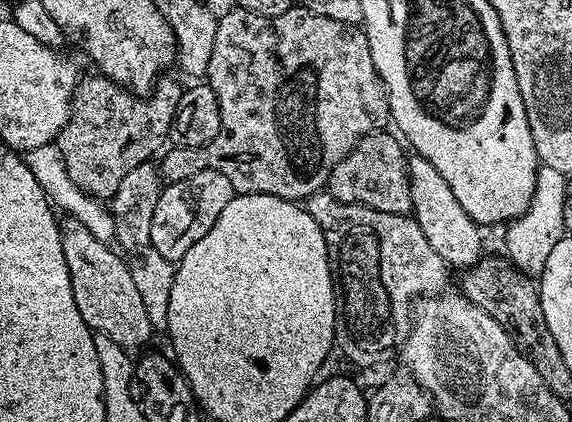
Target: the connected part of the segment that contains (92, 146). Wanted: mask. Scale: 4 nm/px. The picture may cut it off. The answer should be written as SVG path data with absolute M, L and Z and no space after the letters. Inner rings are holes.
M93 74L87 79L85 76L74 90L70 119L56 142L72 181L76 181L84 193L110 201L132 169L151 162L153 155L157 156L167 146L179 92L155 90L153 95L158 103L149 103L146 97L121 87L105 75Z

